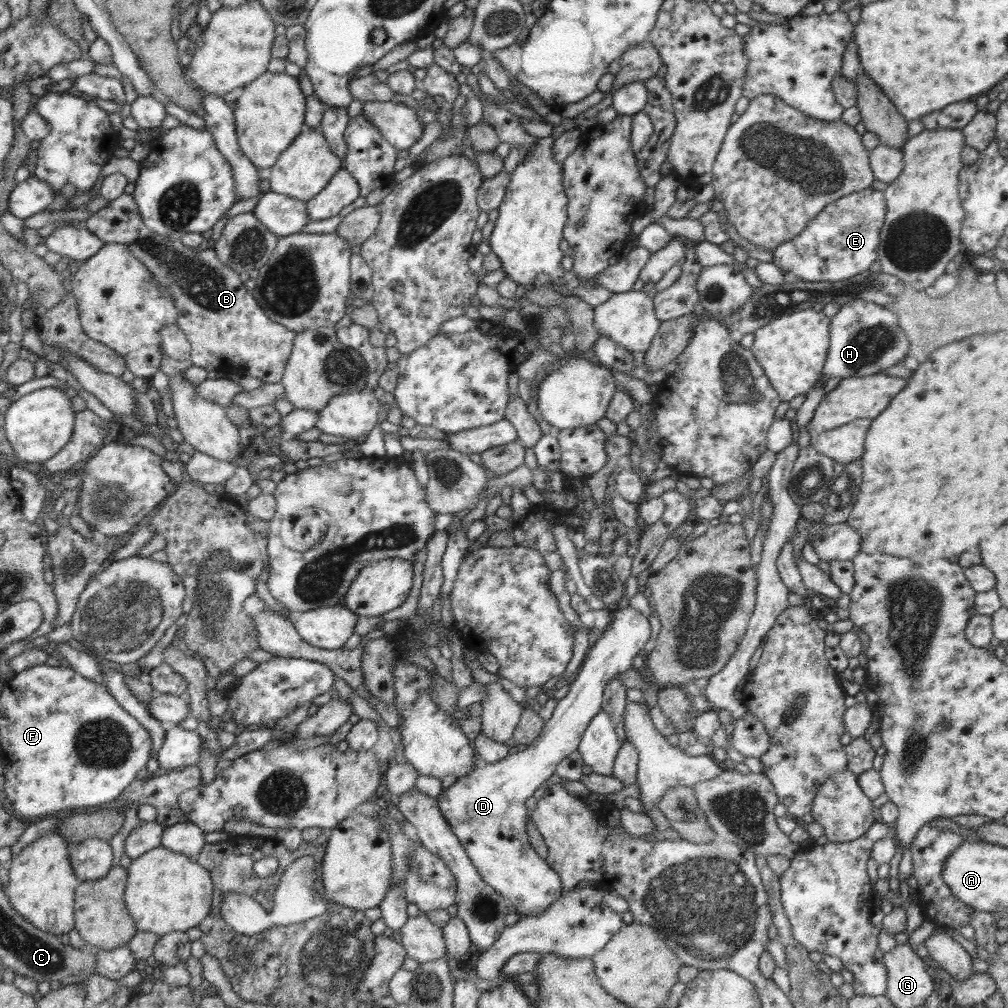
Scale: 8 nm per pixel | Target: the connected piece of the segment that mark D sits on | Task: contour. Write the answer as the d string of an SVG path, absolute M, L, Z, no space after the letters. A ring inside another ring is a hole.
M629 604L616 606L612 614L610 626L602 631L602 636L587 652L570 691L558 700L552 716L528 747L522 752L511 752L499 762L480 763L470 774L458 777L437 798L442 816L462 843L478 874L488 886L510 901L521 916L543 913L564 891L558 873L529 843L526 800L555 774L562 760L577 750L582 733L601 711L604 687L613 676L631 669L634 658L651 638L648 617Z

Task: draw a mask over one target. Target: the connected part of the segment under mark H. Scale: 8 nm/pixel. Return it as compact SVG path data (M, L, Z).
M855 298L848 304L840 307L839 312L831 317L830 340L827 357L821 370L821 378L850 378L851 376L870 376L882 373L890 366L901 364L902 360L909 354L909 337L900 328L897 314L886 307L880 306L868 300Z

